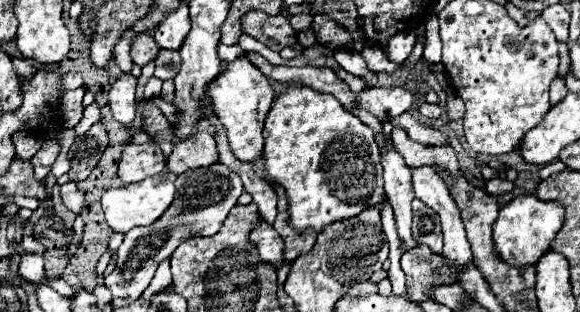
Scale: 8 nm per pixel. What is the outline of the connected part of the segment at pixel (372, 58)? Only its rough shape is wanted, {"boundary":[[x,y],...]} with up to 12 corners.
{"boundary":[[364,46],[368,68],[392,74],[400,68],[380,46]]}

